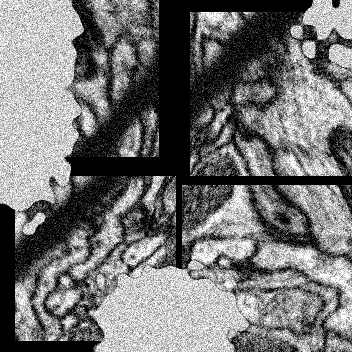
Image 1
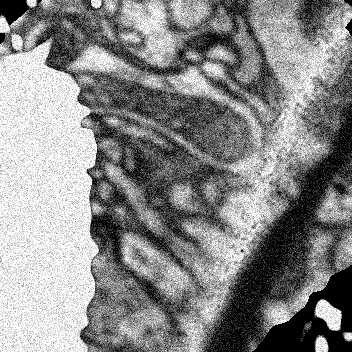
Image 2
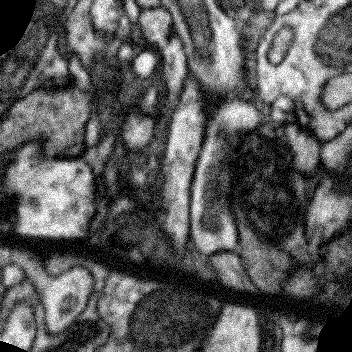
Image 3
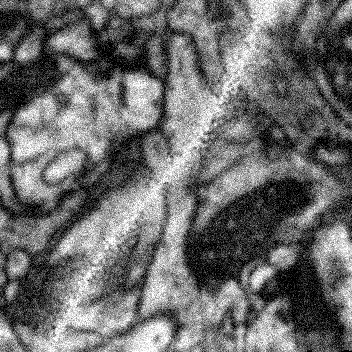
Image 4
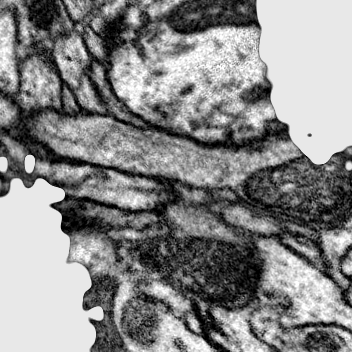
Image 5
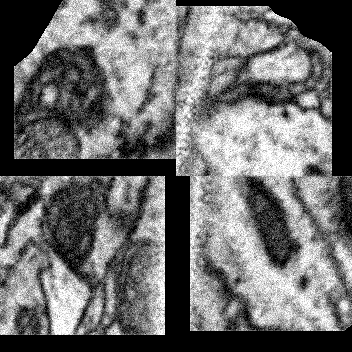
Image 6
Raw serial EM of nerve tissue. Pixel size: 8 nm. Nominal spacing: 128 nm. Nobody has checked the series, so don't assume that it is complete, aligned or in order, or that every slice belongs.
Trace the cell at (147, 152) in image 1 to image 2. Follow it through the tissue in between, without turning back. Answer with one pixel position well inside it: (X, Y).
(211, 182)

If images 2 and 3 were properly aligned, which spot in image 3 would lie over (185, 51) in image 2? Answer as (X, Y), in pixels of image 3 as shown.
(281, 112)

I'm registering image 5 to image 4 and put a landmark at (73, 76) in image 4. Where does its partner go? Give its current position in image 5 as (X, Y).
(188, 39)

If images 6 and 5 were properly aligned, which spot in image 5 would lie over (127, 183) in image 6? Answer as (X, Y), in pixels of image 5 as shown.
(199, 206)

